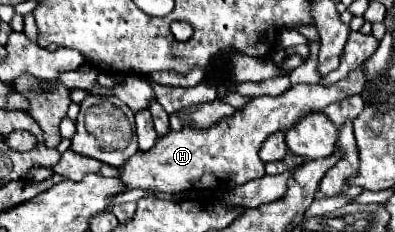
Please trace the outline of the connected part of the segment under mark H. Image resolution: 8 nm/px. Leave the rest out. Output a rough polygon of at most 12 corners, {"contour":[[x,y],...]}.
{"contour":[[363,68],[251,98],[213,128],[137,152],[127,188],[181,194],[265,176],[277,130],[359,94]]}

